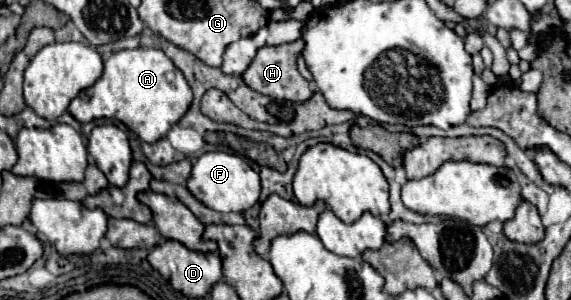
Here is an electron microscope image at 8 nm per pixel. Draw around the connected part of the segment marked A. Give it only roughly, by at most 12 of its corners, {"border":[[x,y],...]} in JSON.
{"border":[[156,48],[114,52],[68,106],[156,142],[192,88]]}

